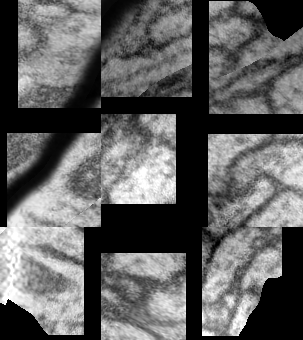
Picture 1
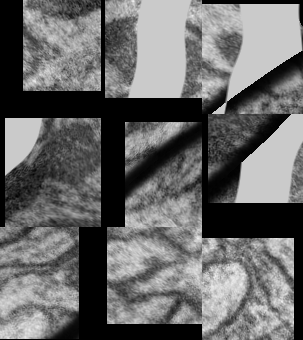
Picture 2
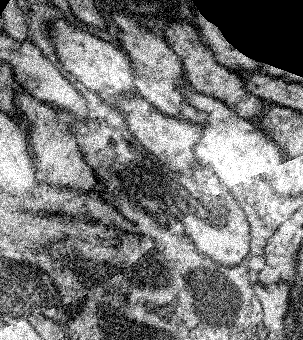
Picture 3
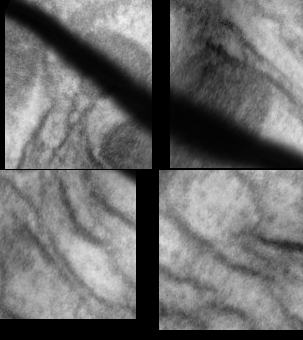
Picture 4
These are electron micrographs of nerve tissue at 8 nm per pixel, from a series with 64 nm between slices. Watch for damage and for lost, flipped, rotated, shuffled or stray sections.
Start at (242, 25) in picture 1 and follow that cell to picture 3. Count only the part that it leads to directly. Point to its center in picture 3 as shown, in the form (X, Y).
(58, 160)

